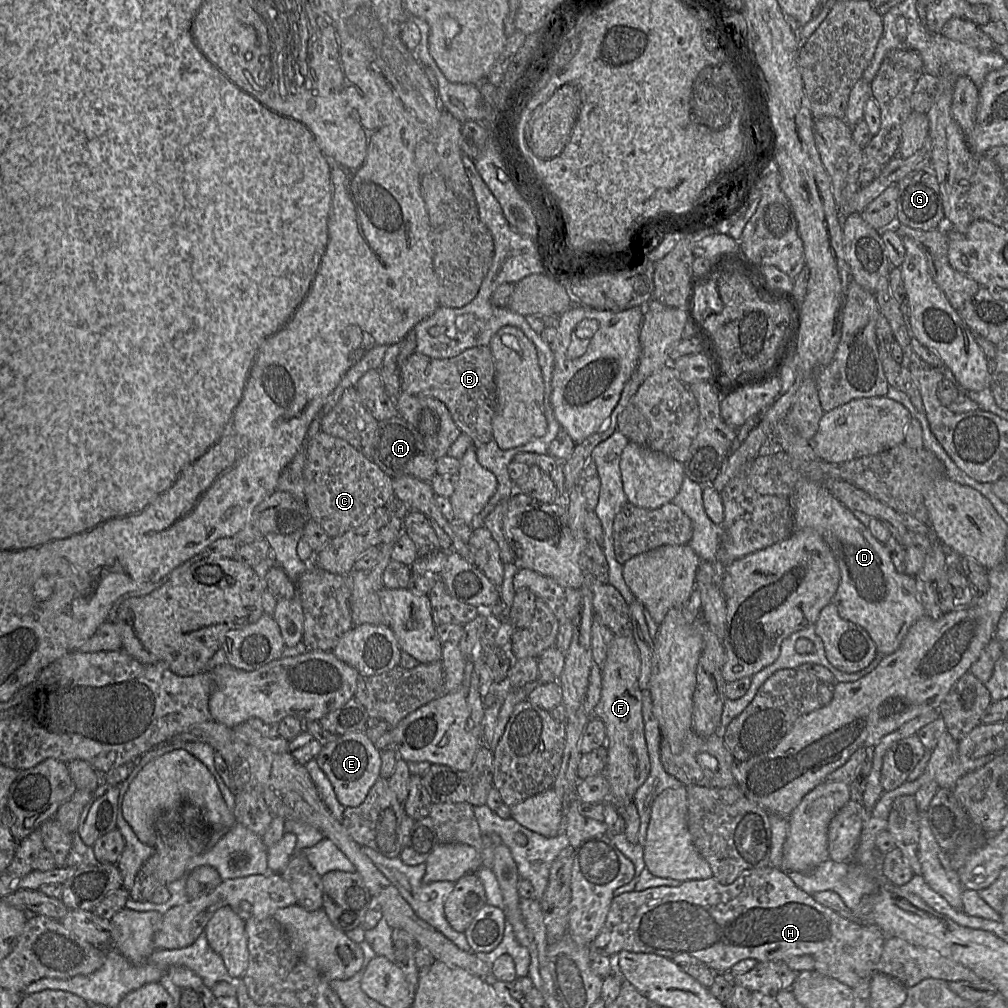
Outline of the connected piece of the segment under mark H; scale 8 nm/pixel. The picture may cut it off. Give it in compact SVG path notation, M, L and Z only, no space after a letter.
M768 865L744 871L731 884L722 884L712 877L684 881L677 887L659 886L617 895L612 900L603 928L588 944L588 949L591 958L616 955L624 950L667 958L689 955L717 973L730 972L736 963L745 959L770 962L809 955L815 961L814 972L853 988L875 973L884 942L885 935L877 926L861 925L842 917L799 888L784 869Z

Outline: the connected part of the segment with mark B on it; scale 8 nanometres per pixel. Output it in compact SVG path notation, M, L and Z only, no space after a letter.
M489 346L472 347L455 357L444 359L432 358L415 351L403 364L400 378L401 391L433 396L445 404L461 433L471 438L472 446L482 446L493 439L496 386L494 360Z

